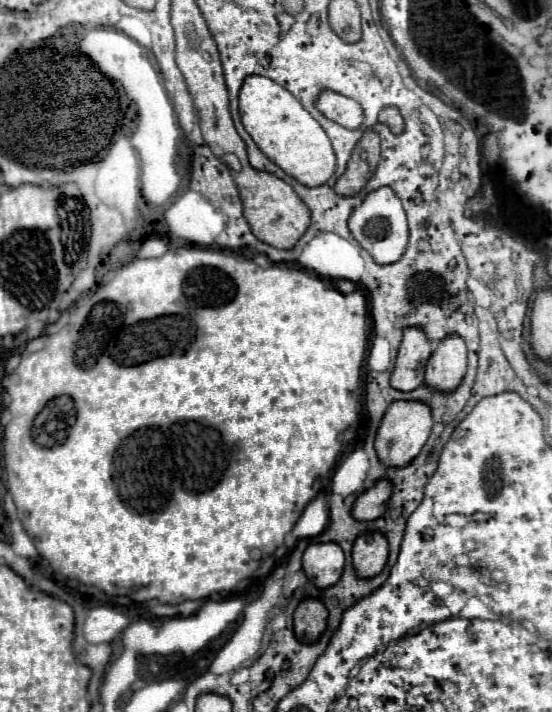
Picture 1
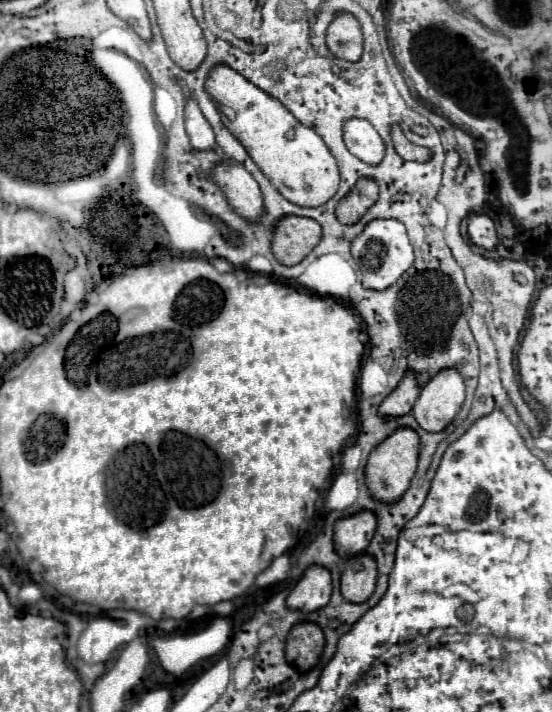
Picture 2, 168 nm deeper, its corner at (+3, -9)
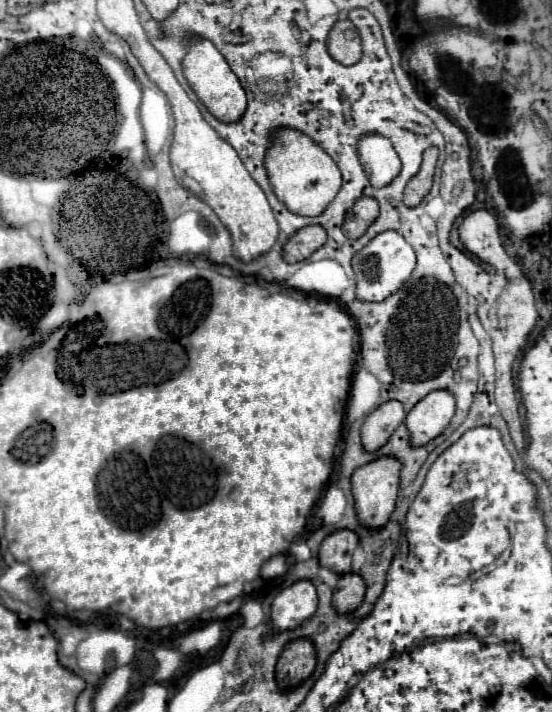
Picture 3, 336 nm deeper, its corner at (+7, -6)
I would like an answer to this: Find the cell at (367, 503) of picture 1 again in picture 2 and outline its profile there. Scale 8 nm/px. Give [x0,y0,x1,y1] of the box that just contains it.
[334,510,376,558]

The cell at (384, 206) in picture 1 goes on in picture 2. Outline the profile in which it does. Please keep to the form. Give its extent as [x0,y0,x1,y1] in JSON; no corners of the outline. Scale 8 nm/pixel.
[352,220,414,290]

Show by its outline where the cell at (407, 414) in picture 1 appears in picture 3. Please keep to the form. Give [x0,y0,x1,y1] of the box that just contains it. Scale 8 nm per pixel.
[352,455,402,529]

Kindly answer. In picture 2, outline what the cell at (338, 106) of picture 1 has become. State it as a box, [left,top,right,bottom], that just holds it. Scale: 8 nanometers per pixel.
[344,118,386,166]

